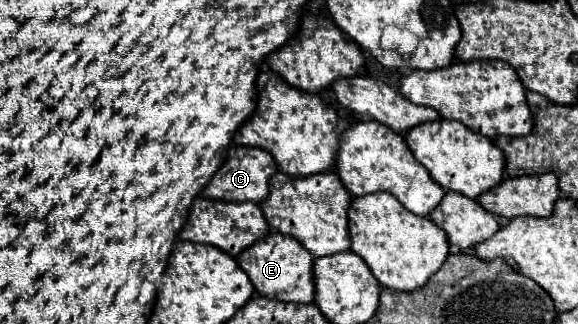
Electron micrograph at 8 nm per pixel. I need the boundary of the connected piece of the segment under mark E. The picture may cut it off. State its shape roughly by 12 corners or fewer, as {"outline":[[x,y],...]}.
{"outline":[[270,232],[236,262],[260,296],[310,304],[314,258]]}

